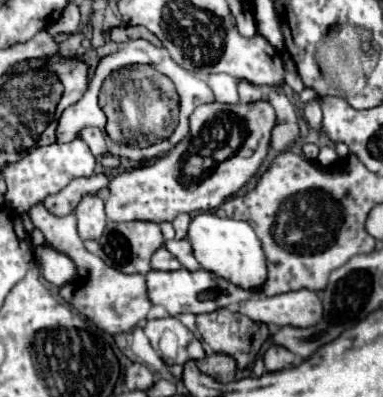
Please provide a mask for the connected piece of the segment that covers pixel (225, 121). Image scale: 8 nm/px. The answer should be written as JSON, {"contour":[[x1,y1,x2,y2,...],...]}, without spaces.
{"contour":[[211,102,199,106,191,114,191,132,181,140,165,158,139,166,133,172,121,172,109,182,109,198,105,202,105,212,109,220,127,222,127,220,147,220,147,222,165,222,173,220,181,212,209,212,219,208,229,196,237,194,261,168,267,156,267,144,271,142,271,130,275,126,275,112,269,102,253,104,221,104]]}

